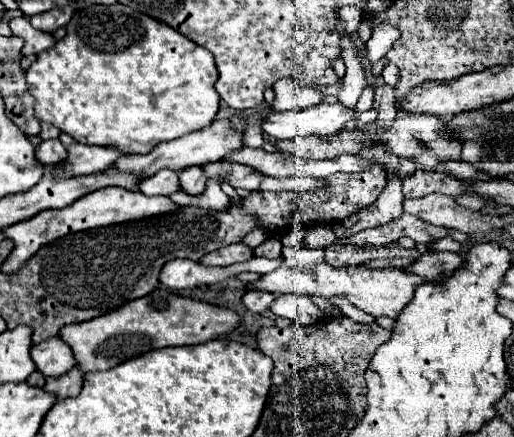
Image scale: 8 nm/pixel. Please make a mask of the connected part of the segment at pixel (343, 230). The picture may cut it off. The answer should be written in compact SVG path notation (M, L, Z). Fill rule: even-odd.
M390 173L388 183L386 183L382 195L378 197L378 201L366 209L360 209L358 213L350 215L350 219L346 219L346 223L338 223L338 227L332 227L332 231L337 238L343 239L356 235L358 231L390 223L390 221L402 217L402 213L404 213L402 201L404 201L402 181L398 175Z

